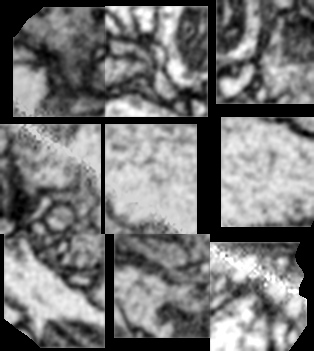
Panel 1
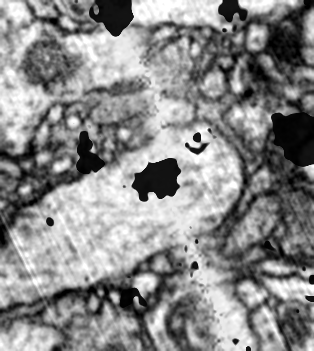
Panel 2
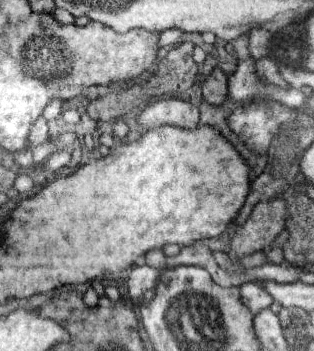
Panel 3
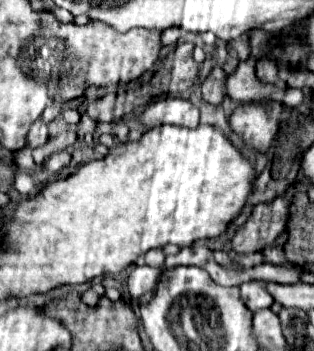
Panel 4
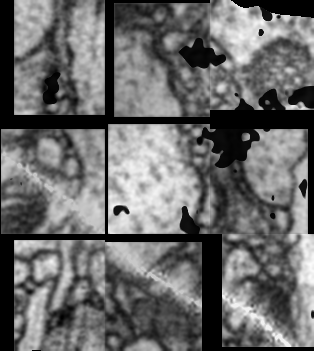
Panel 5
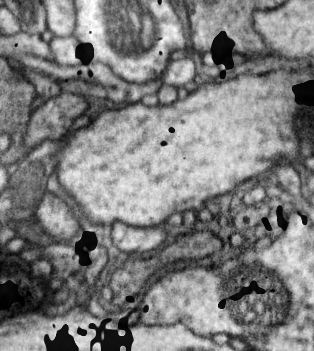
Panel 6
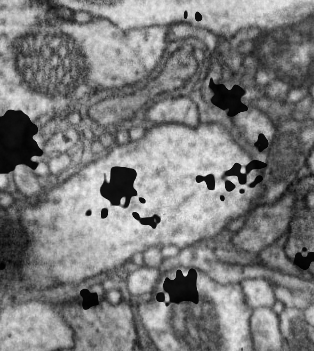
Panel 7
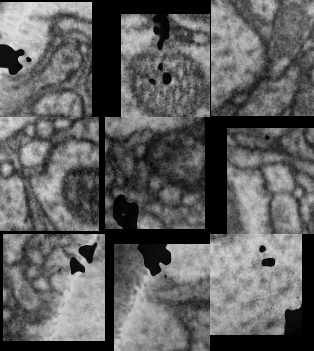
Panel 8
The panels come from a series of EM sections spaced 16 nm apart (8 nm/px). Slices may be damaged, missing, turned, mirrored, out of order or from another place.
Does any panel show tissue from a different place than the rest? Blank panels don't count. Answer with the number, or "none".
none

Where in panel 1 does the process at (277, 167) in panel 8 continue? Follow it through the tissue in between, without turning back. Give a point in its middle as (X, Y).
(145, 15)

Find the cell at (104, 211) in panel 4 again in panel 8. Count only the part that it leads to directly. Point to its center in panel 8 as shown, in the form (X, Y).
(277, 277)

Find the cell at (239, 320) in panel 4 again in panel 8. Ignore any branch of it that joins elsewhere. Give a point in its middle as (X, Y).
(89, 195)

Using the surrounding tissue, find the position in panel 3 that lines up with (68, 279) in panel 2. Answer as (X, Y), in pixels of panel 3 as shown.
(66, 273)

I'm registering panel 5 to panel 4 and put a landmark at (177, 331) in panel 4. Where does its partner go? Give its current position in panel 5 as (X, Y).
(8, 188)

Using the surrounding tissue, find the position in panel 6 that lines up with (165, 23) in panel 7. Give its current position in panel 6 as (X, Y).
(138, 327)

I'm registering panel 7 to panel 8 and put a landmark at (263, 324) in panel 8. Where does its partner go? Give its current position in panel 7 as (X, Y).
(168, 231)

